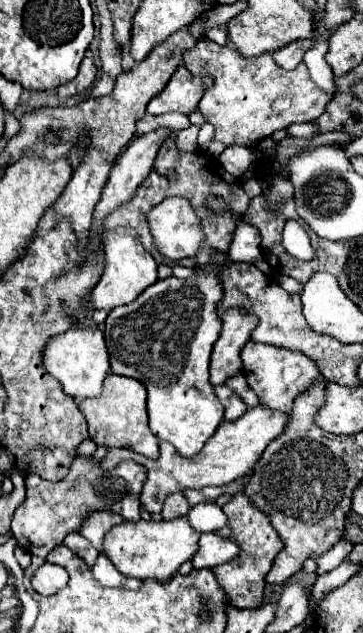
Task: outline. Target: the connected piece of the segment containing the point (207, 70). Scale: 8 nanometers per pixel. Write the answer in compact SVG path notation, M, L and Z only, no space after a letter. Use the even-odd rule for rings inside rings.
M201 38L193 50L183 54L183 64L193 76L213 80L199 102L199 112L215 126L215 140L225 146L245 146L295 122L313 122L325 112L327 102L333 98L311 82L305 64L289 72L279 68L269 52L245 58L233 46L219 46Z

